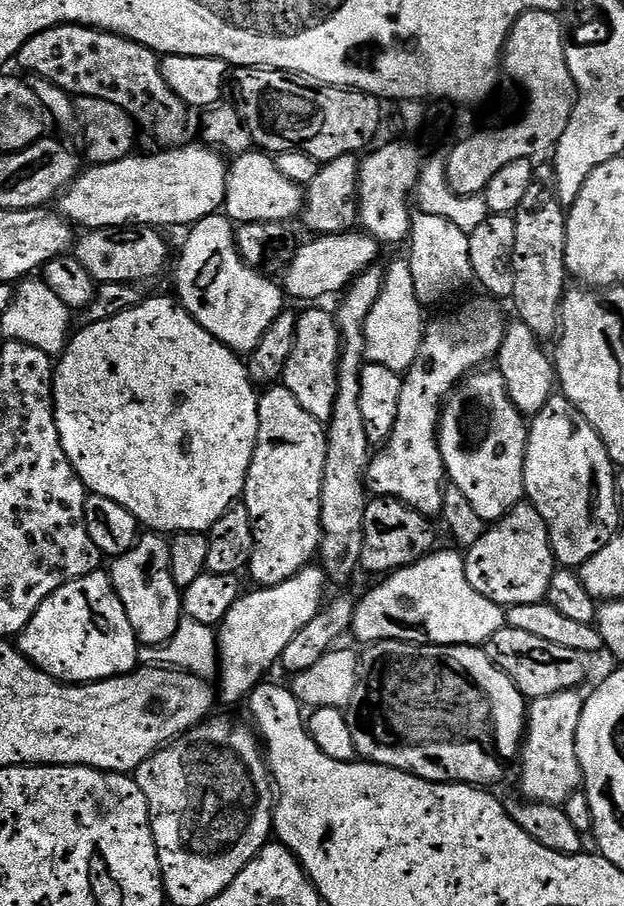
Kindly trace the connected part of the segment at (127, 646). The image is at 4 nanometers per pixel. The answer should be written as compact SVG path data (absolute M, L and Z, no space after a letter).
M93 570L77 580L68 580L57 592L38 606L18 637L20 653L35 668L50 674L55 680L66 684L93 684L95 680L109 680L115 676L125 676L138 667L138 641L126 618L126 610L112 585L111 575L104 570Z

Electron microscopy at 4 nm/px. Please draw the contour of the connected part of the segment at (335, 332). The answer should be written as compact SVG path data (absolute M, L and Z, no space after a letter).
M308 306L296 317L294 330L294 348L290 350L290 362L286 362L286 370L282 377L283 387L298 398L298 403L306 414L314 419L327 422L334 414L334 398L338 394L338 378L336 368L340 364L340 327L336 324L335 315L331 311L320 308L324 306Z

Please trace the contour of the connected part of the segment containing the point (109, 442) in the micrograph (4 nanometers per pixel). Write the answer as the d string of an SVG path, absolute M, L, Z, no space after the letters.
M149 295L138 306L110 318L106 322L84 324L81 332L69 339L52 378L52 402L56 406L56 425L62 442L62 450L66 450L66 458L72 468L80 475L85 489L89 493L110 498L110 502L118 502L118 506L126 506L130 514L134 514L137 525L146 527L156 534L179 534L182 532L211 532L214 522L226 514L233 504L243 497L246 478L250 470L250 462L254 458L256 439L258 438L258 395L257 385L248 377L245 361L221 341L218 341L199 324L171 296Z

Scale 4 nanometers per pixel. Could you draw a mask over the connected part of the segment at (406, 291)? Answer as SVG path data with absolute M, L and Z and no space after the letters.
M407 263L392 264L384 272L384 285L378 294L378 300L374 302L374 308L364 323L364 359L369 364L386 366L386 370L394 370L401 374L408 371L408 368L418 358L418 350L422 346L424 329L426 327L425 309L415 296L414 280L411 277L411 270Z

